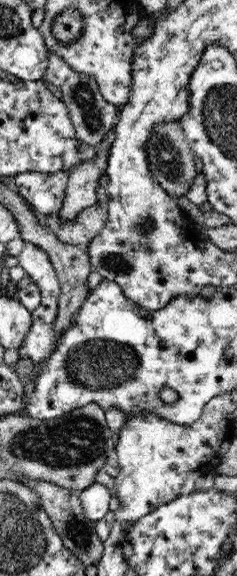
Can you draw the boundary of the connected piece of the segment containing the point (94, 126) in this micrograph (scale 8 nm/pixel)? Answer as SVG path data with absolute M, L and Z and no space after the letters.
M50 53L48 56L48 67L44 79L51 84L61 88L62 97L60 98L69 111L71 123L75 127L77 139L81 144L99 146L107 134L111 132L120 109L120 106L111 104L103 98L97 81L86 74L75 72L62 58Z

